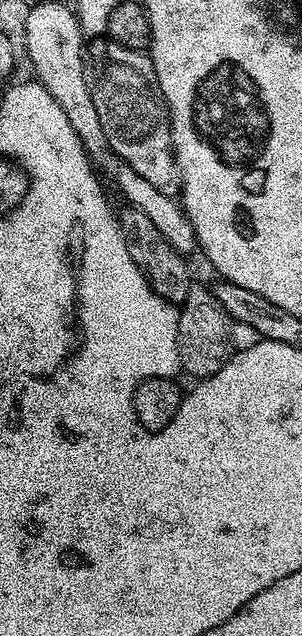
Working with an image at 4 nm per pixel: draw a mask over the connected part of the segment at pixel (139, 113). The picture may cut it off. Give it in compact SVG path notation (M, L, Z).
M94 38L85 45L84 59L92 106L96 106L96 114L100 114L104 138L108 138L115 157L132 166L132 170L152 186L167 194L173 193L180 181L174 161L170 112L149 55L120 46L109 38Z

